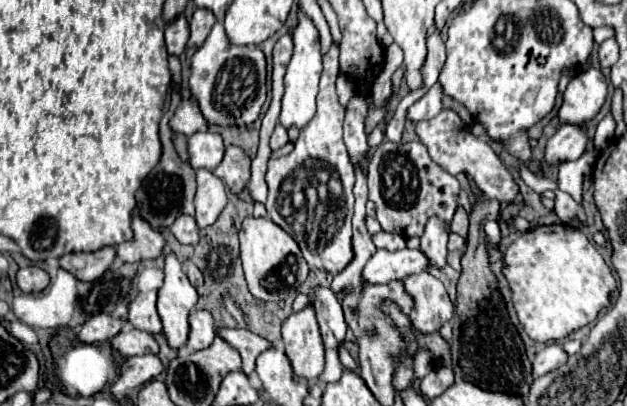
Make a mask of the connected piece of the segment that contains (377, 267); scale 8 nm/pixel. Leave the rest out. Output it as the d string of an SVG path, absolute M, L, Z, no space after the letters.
M378 249L364 265L362 279L372 285L384 285L394 279L402 279L412 273L420 273L428 267L428 259L420 249L386 251Z

